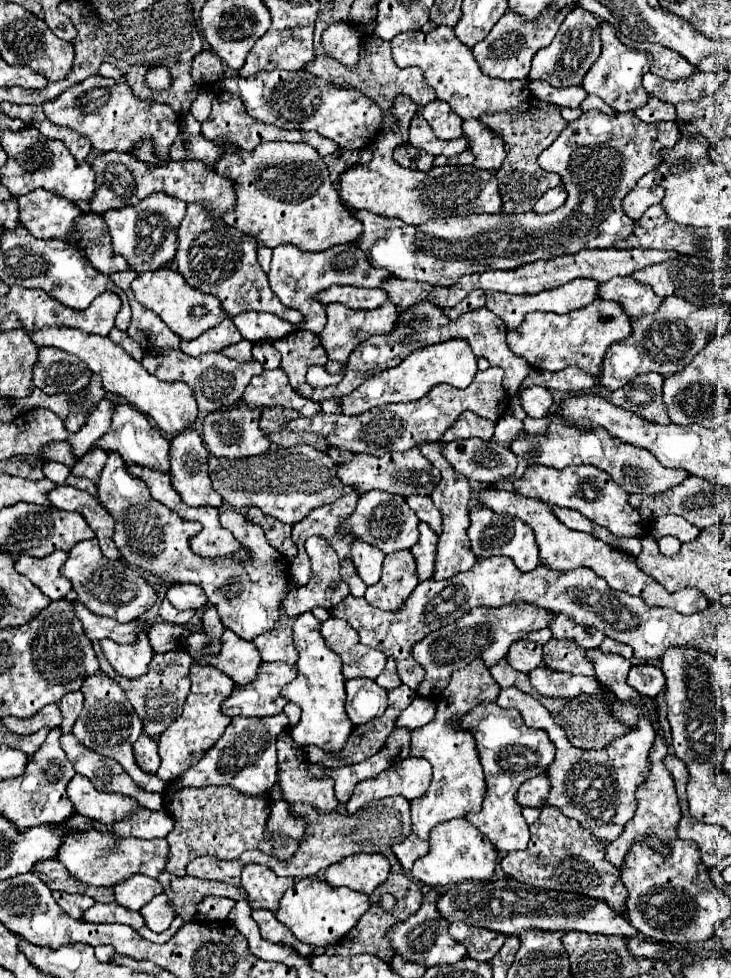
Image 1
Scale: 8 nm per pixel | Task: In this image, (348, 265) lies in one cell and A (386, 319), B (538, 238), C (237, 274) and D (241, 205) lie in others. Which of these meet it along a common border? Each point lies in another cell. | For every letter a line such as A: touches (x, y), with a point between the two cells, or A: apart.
A: touches (325, 322)
B: touches (368, 260)
C: touches (285, 304)
D: touches (312, 251)

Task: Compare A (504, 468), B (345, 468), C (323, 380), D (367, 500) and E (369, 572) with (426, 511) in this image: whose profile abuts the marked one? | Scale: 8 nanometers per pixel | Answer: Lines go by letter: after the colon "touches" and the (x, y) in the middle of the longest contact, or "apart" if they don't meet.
A: apart
B: touches (418, 494)
C: apart
D: touches (412, 509)
E: apart

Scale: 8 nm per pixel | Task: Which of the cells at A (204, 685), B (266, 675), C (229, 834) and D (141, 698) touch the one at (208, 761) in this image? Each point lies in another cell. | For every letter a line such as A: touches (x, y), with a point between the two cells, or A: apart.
A: touches (207, 750)
B: touches (257, 716)
C: touches (220, 785)
D: apart

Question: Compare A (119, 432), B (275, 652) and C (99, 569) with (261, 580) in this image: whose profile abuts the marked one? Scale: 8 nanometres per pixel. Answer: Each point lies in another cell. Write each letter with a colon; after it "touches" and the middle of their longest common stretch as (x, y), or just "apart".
A: touches (120, 456)
B: touches (263, 633)
C: touches (135, 567)

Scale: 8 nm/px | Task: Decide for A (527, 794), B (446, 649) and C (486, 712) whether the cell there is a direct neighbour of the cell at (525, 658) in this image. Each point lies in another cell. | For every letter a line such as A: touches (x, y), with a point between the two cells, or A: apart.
A: apart
B: touches (513, 643)
C: apart

